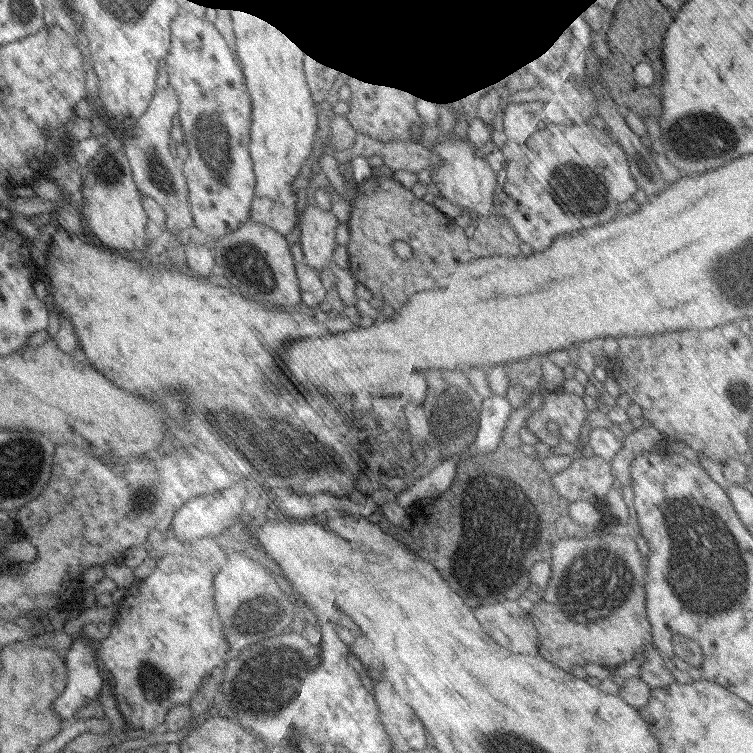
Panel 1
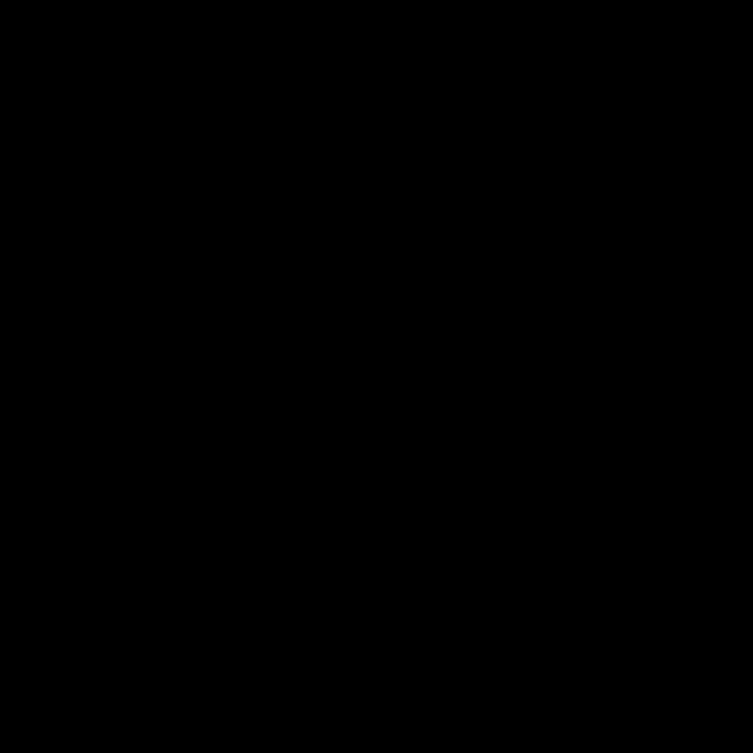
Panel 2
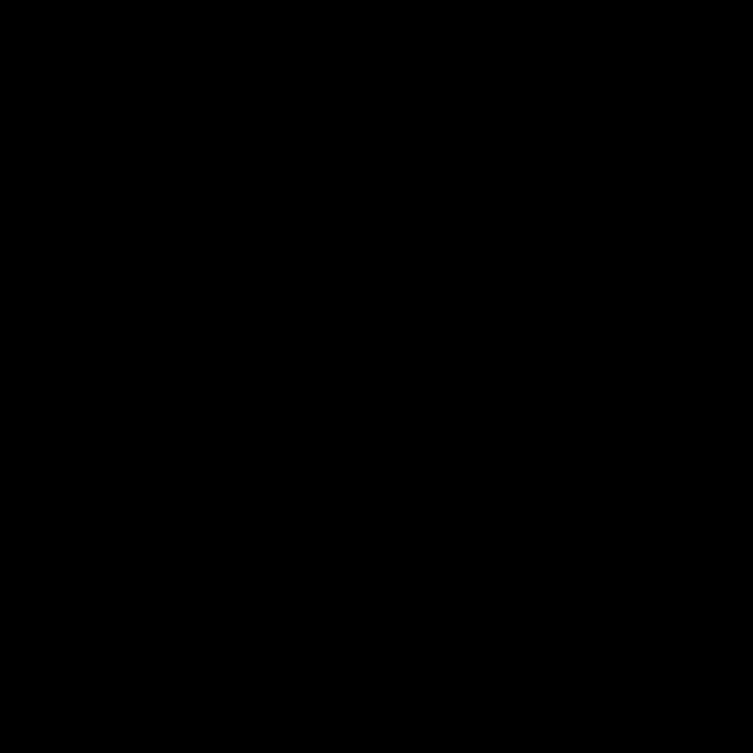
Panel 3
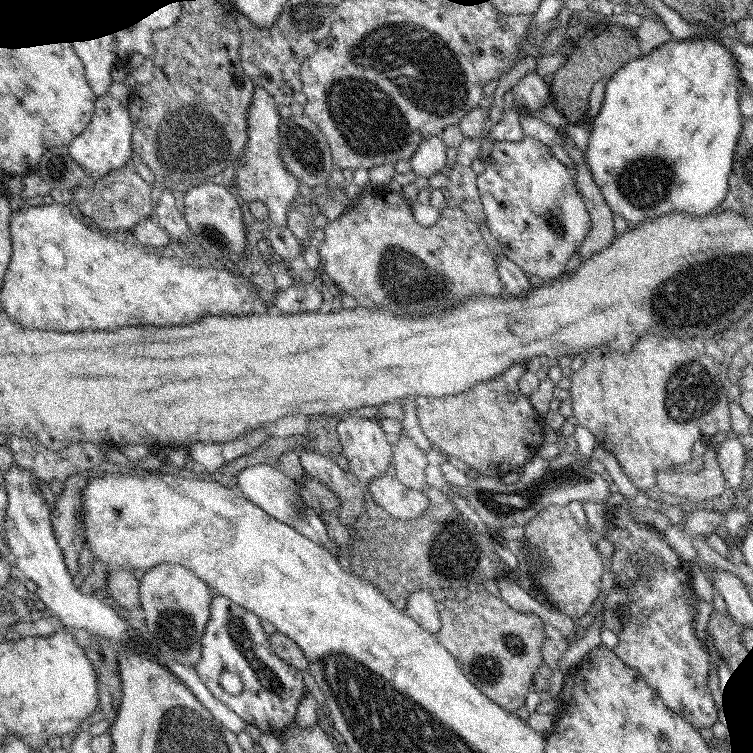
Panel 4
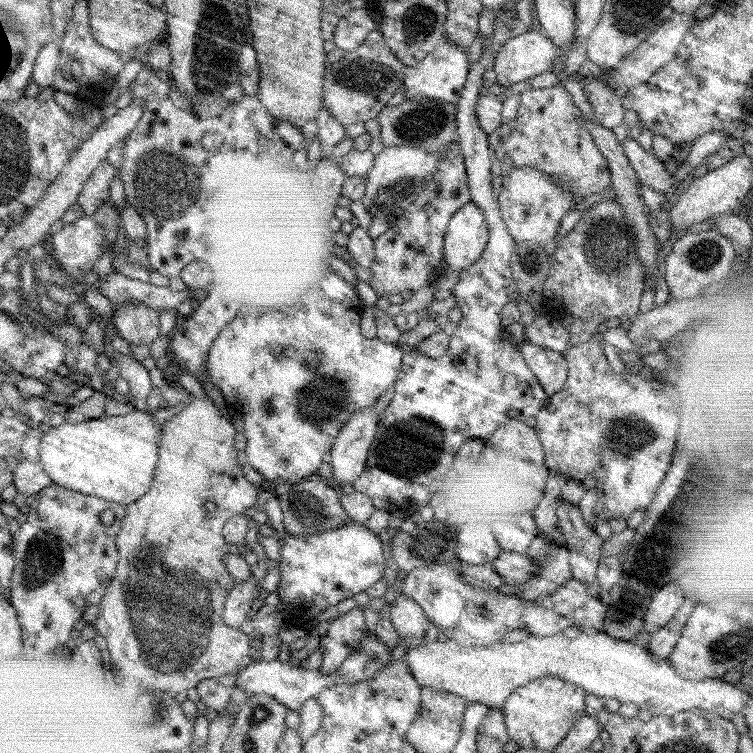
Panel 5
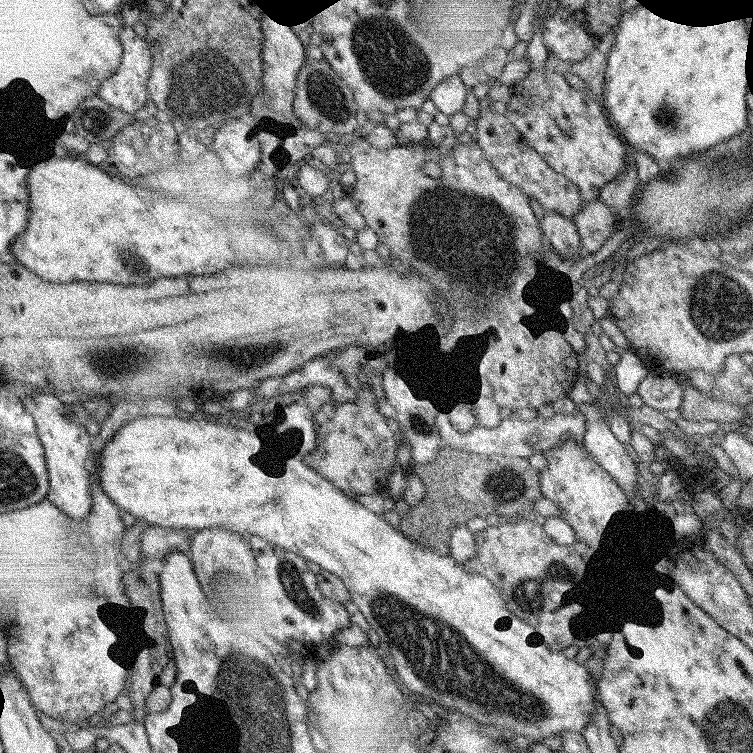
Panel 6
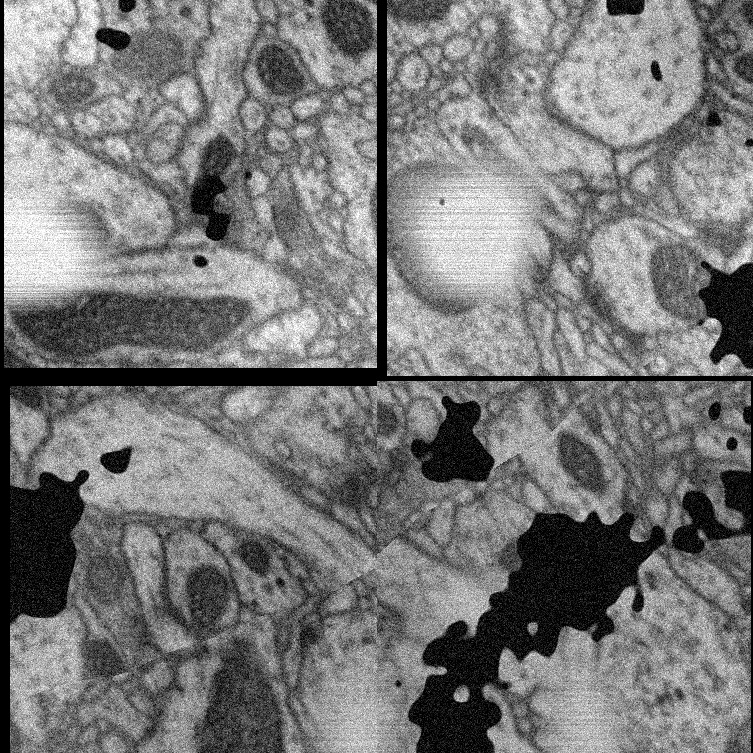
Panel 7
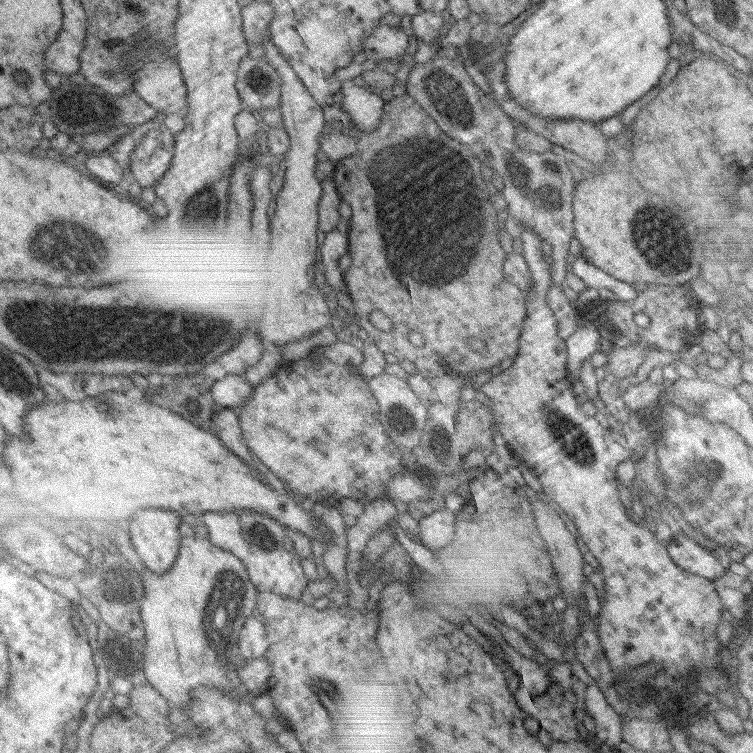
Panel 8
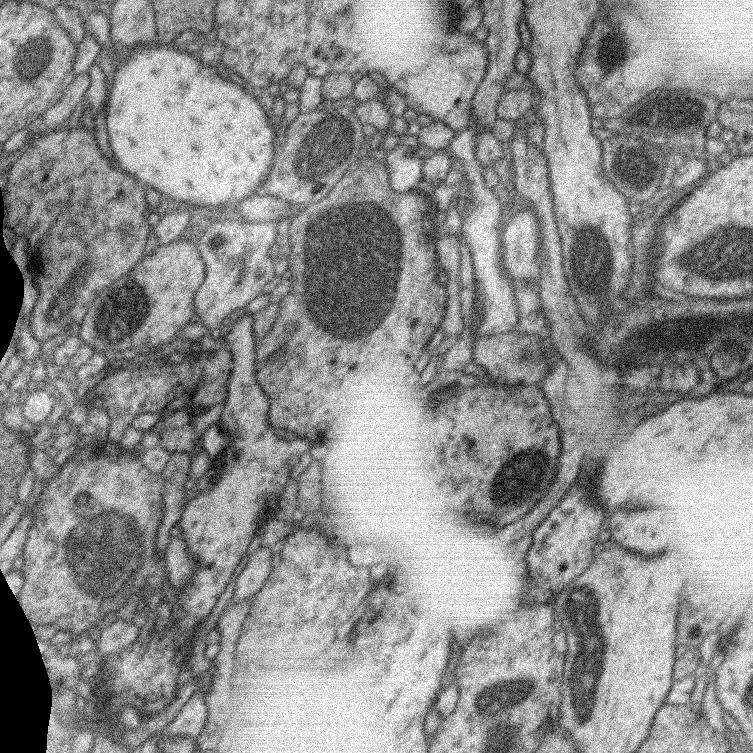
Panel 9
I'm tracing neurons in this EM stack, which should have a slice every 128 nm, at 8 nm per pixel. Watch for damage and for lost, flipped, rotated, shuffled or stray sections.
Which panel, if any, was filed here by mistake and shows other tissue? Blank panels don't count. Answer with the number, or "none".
5

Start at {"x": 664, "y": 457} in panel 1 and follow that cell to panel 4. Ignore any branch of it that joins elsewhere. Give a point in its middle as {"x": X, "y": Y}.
{"x": 655, "y": 639}

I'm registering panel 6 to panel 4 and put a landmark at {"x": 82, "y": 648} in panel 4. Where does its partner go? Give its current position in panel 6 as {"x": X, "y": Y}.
{"x": 131, "y": 597}

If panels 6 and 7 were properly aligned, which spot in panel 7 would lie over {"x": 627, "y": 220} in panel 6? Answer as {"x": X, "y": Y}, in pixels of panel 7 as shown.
{"x": 594, "y": 195}

